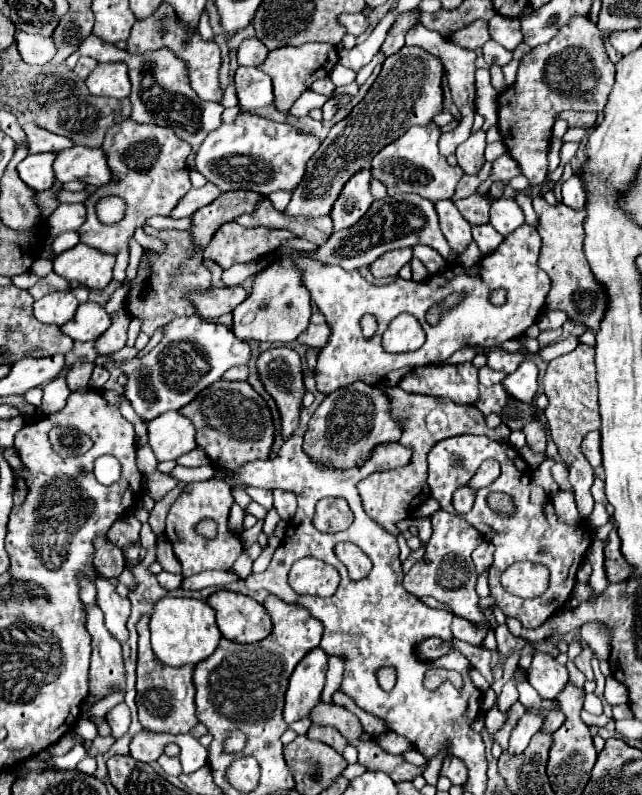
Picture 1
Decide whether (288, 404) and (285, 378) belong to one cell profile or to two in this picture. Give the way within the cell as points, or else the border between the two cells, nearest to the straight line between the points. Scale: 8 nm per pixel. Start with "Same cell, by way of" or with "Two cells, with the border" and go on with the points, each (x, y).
Same cell, by way of (278, 391)

